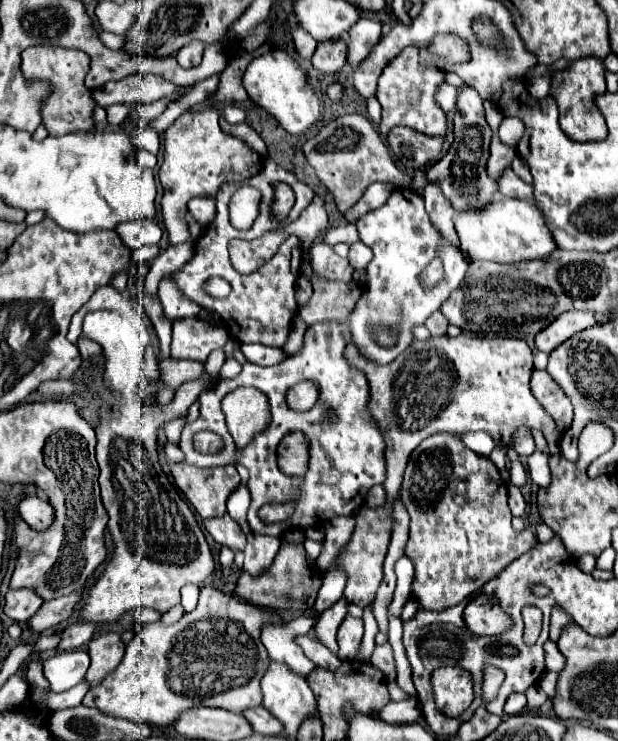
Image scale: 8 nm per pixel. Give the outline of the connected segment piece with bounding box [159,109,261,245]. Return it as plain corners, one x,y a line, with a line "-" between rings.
215,109
201,113
183,113
165,131
163,143
163,163
159,169
159,181
163,187
161,215
167,229
169,245
179,245
191,241
187,223
187,203
193,197
215,195
225,181
249,179
259,173
261,157
249,149
241,139
225,133
219,127
219,115

